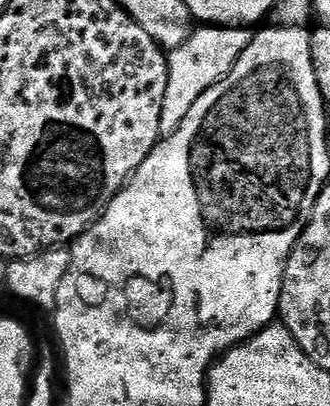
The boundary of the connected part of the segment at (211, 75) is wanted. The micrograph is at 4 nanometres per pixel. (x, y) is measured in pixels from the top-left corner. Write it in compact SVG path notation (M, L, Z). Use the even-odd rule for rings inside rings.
M201 24L189 35L186 42L179 44L179 48L168 51L167 93L163 96L163 116L159 116L162 135L174 134L179 124L187 120L191 104L195 104L195 100L199 100L199 96L203 96L207 88L219 84L219 80L223 80L223 76L227 76L231 68L235 68L239 56L243 56L247 48L250 37L250 31L239 26Z

